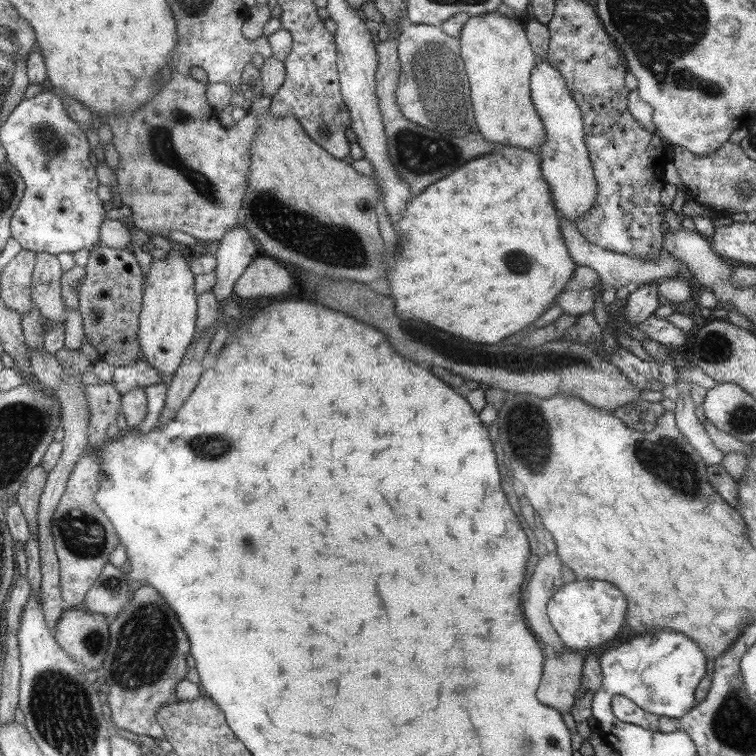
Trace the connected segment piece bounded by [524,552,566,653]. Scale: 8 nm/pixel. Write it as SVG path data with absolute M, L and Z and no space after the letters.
M549 552L542 553L535 562L534 576L524 588L524 614L528 614L532 631L546 644L548 651L564 653L566 646L554 630L547 614L550 597L564 585L561 572L563 562L557 554Z

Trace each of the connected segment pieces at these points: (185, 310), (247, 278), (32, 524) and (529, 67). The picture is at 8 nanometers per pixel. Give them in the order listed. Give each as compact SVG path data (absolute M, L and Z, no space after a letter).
M180 250L168 251L164 260L152 259L143 292L143 309L137 332L141 355L148 361L148 365L158 369L162 383L169 383L176 369L183 364L196 332L194 274L190 272L188 260L182 256Z
M260 251L236 281L234 297L284 296L290 294L295 280L290 267Z
M42 463L35 466L17 494L17 502L22 506L31 534L38 532L39 500L48 474Z
M496 10L469 16L459 37L472 83L476 124L484 140L536 152L546 142L546 129L534 100L530 100L530 72L535 68L536 56L526 34L517 18L507 17Z

